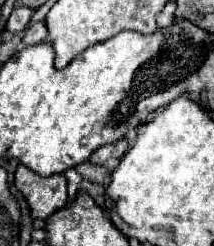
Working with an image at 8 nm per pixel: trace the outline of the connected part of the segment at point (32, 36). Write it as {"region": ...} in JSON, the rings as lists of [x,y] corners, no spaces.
{"region":[[[44,22],[32,24],[32,26],[24,32],[24,38],[22,38],[24,46],[32,46],[32,44],[38,44],[38,42],[44,42],[44,40],[48,40],[48,30],[46,30]]]}

